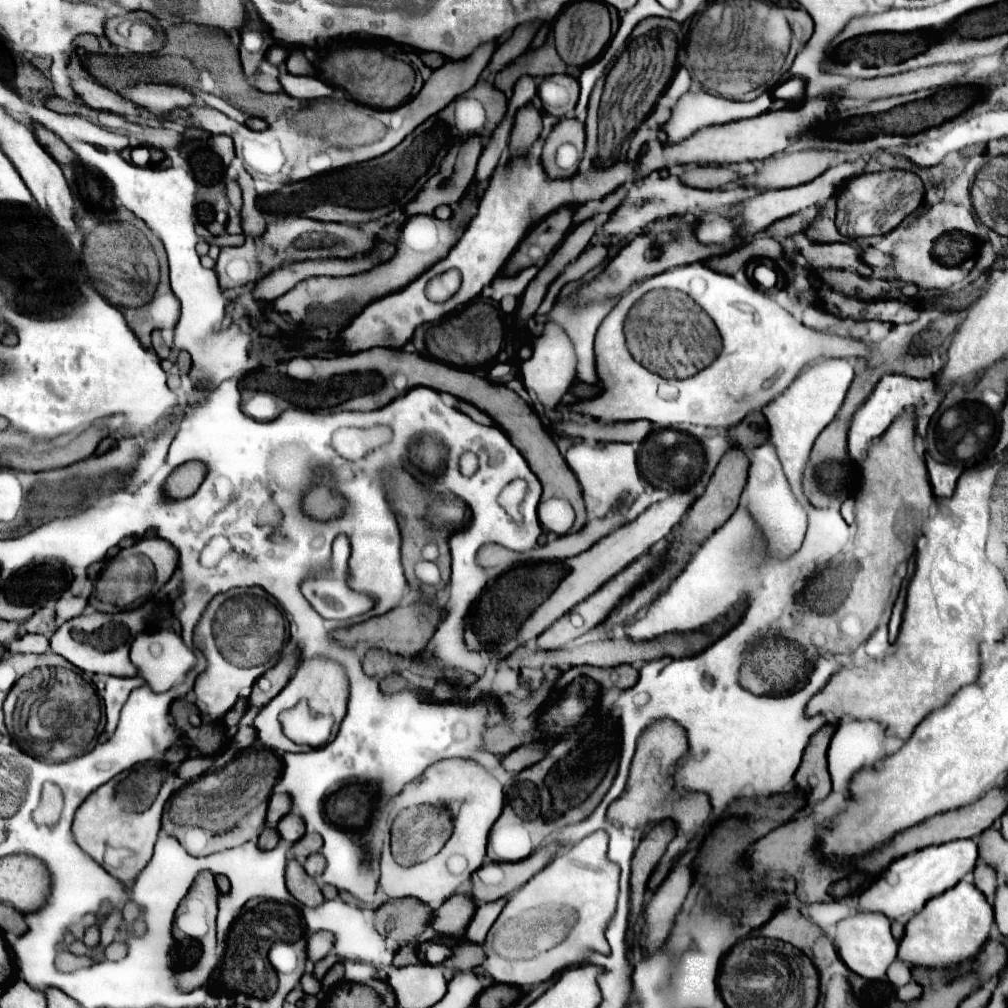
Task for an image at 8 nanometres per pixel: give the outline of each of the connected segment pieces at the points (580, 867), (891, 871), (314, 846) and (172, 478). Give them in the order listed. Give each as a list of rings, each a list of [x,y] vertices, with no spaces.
[[[595,831],[575,843],[573,847],[567,847],[561,855],[555,855],[551,863],[547,863],[527,885],[523,885],[513,897],[517,901],[519,909],[539,909],[541,905],[555,905],[555,907],[565,907],[575,911],[573,913],[573,927],[569,929],[567,937],[557,943],[555,947],[541,951],[539,955],[531,959],[503,959],[501,955],[493,955],[493,951],[487,951],[485,955],[485,975],[489,975],[495,981],[503,981],[507,985],[517,985],[517,987],[527,987],[535,983],[543,983],[551,979],[557,971],[581,963],[589,951],[599,951],[599,953],[609,953],[609,945],[605,941],[605,925],[609,923],[609,917],[613,917],[613,909],[617,905],[617,895],[619,895],[619,869],[617,865],[607,861],[607,833],[605,831]]]
[[[957,839],[945,845],[933,845],[907,853],[897,861],[893,861],[881,873],[881,877],[859,895],[857,909],[877,911],[889,917],[891,921],[903,921],[905,917],[919,913],[931,897],[957,885],[975,867],[975,861],[977,861],[977,845],[971,839]]]
[[[309,833],[309,835],[305,835],[305,837],[301,837],[299,841],[293,843],[293,847],[291,847],[291,857],[297,859],[299,863],[303,863],[309,855],[319,853],[321,845],[323,845],[321,837],[319,837],[317,833]]]
[[[199,461],[183,463],[167,477],[163,493],[169,499],[187,499],[195,493],[195,489],[201,485],[203,479],[205,479],[205,465],[201,465]]]

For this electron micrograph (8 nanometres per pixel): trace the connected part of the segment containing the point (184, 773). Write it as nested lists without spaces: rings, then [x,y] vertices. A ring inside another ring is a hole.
[[[189,757],[185,759],[179,769],[177,769],[177,777],[181,777],[183,781],[193,781],[197,777],[201,777],[201,773],[205,773],[209,767],[213,765],[213,759],[211,757]]]

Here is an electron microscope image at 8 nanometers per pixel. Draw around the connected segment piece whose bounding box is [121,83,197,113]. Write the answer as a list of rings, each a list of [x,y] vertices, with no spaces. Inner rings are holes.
[[[139,83],[121,93],[125,93],[125,97],[133,97],[133,101],[141,101],[141,105],[149,105],[149,109],[157,109],[157,113],[169,113],[169,109],[197,105],[197,99],[189,95],[183,87],[171,87],[171,85]]]

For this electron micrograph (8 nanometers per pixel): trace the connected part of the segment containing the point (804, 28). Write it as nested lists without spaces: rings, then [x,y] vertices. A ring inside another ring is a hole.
[[[787,7],[785,15],[793,29],[793,43],[791,43],[791,55],[789,55],[791,59],[813,35],[813,19],[805,9],[793,9],[793,7]]]

